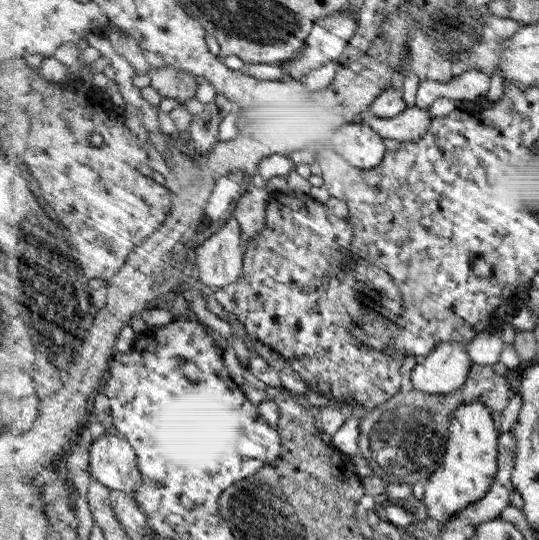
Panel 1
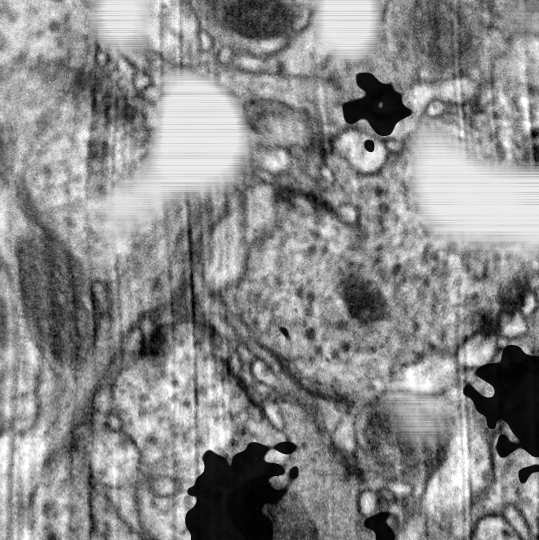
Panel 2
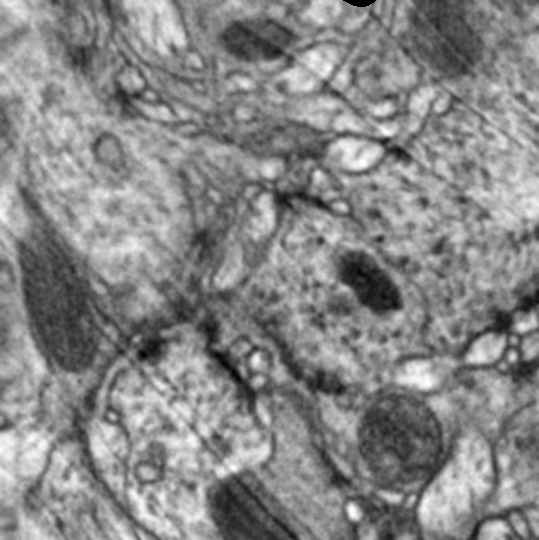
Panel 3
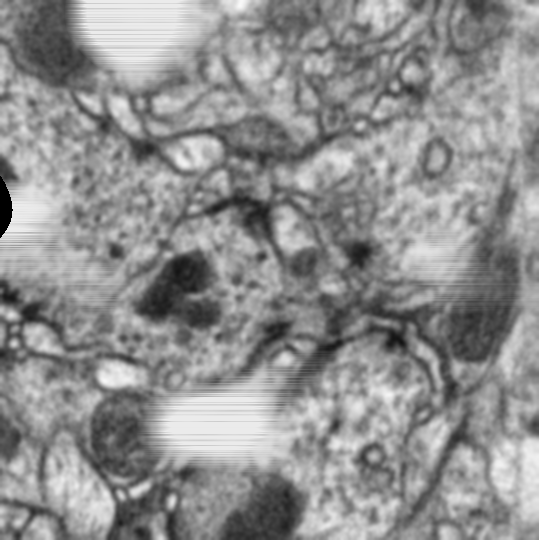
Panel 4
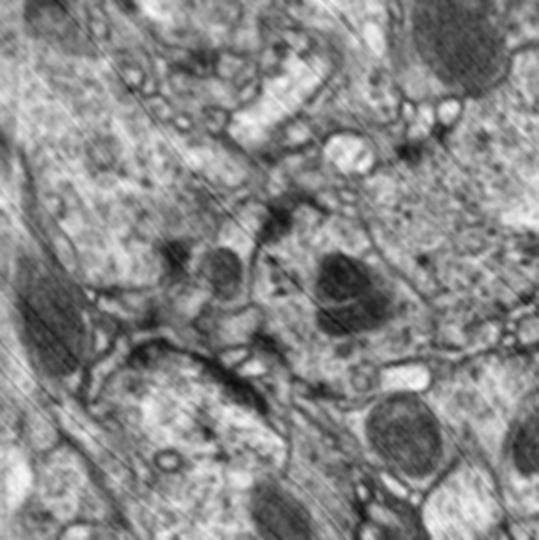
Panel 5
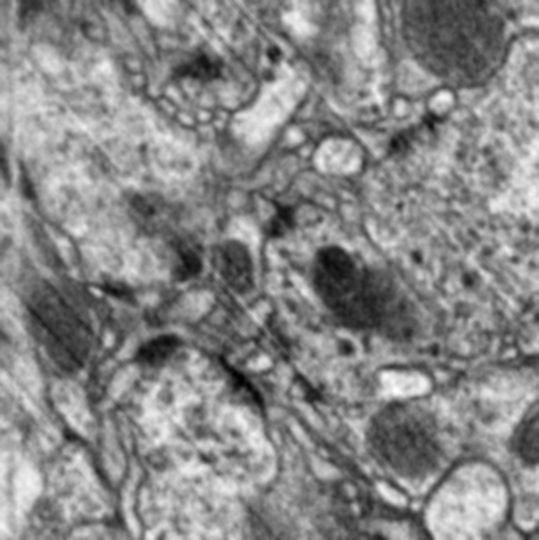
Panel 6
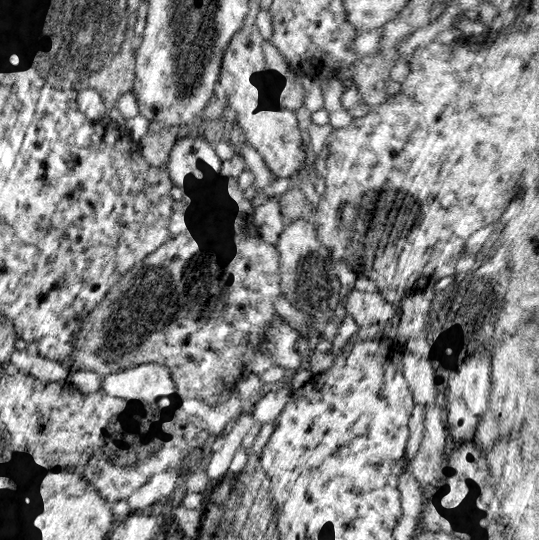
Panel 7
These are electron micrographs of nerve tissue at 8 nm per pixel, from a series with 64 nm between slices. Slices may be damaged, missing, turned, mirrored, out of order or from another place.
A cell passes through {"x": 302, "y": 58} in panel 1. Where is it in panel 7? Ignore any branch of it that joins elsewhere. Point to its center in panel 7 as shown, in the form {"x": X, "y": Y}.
{"x": 271, "y": 132}

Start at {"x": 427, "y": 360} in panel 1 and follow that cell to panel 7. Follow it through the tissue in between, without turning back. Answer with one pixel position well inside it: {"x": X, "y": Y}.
{"x": 149, "y": 383}

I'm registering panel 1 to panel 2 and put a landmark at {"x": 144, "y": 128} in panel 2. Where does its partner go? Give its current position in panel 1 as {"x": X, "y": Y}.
{"x": 144, "y": 129}

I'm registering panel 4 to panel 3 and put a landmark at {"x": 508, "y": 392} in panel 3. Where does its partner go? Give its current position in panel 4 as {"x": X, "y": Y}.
{"x": 19, "y": 381}

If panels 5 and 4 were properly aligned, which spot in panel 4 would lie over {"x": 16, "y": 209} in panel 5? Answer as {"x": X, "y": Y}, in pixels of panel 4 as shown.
{"x": 518, "y": 217}

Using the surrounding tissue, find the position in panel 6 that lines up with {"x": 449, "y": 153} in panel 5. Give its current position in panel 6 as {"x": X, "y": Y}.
{"x": 438, "y": 140}

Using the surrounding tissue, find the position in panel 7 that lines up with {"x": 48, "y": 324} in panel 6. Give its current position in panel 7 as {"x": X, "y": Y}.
{"x": 485, "y": 309}

